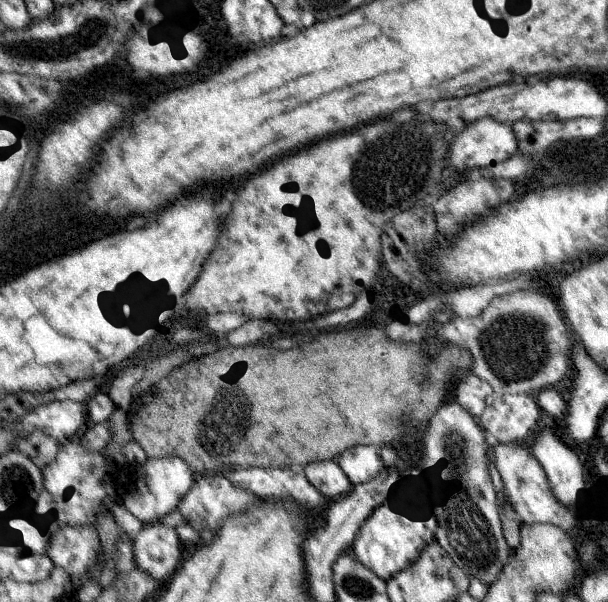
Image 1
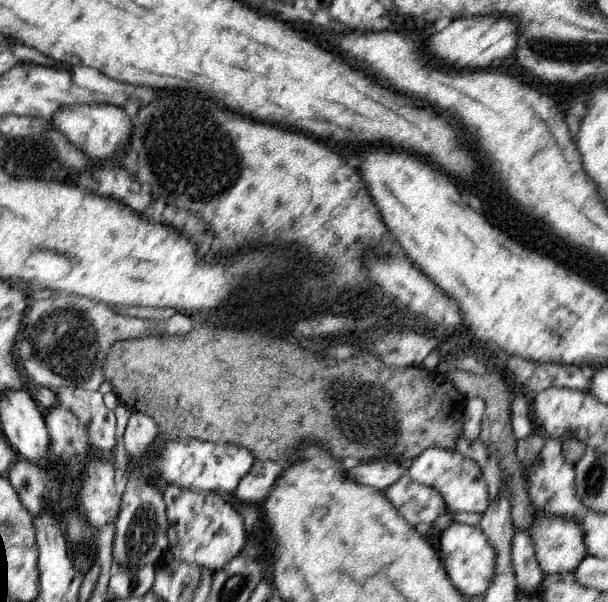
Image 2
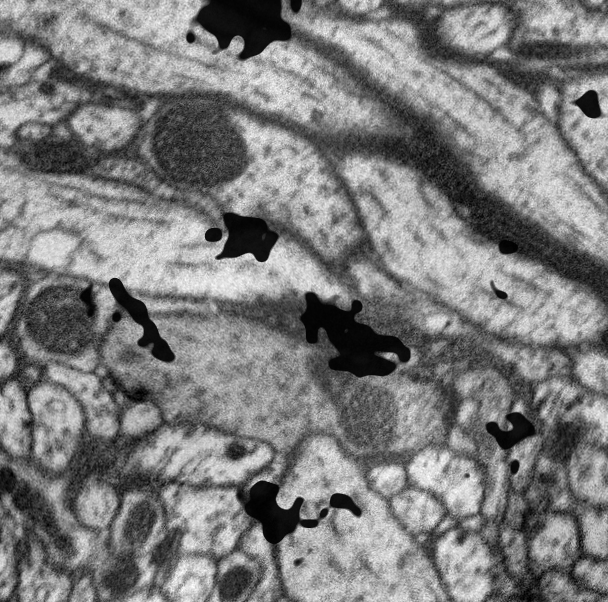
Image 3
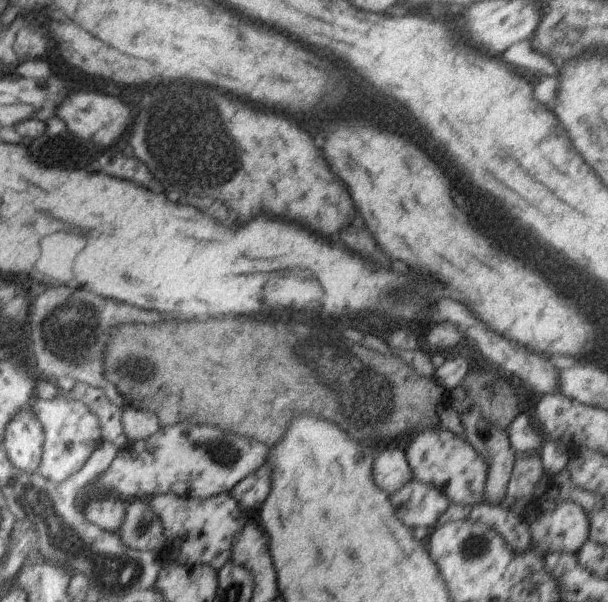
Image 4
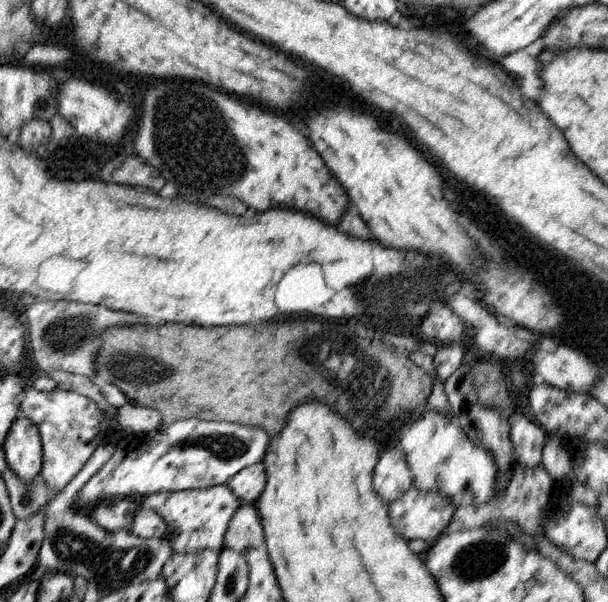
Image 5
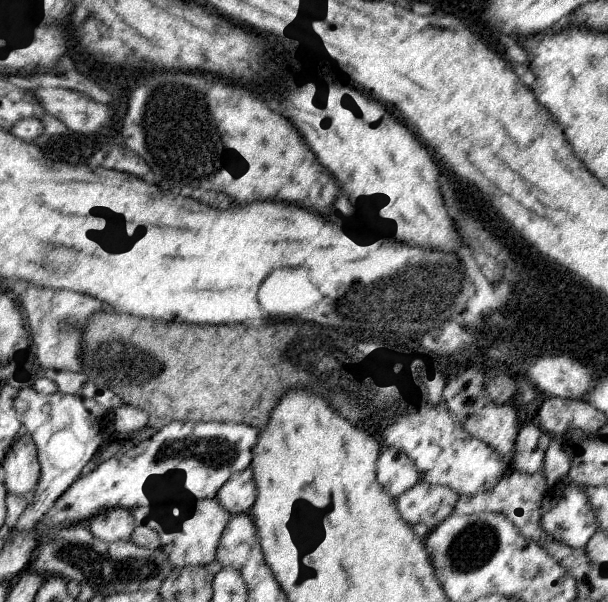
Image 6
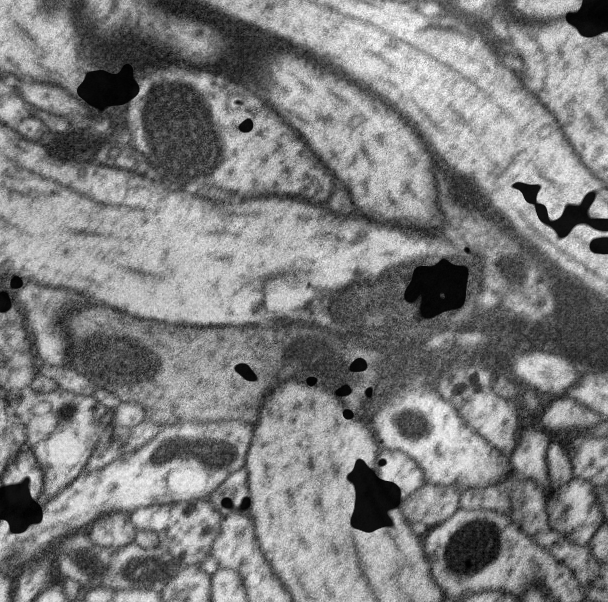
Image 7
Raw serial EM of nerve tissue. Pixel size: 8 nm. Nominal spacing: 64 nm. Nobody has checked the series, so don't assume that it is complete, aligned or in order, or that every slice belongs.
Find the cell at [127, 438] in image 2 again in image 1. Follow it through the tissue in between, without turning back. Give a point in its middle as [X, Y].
[467, 520]

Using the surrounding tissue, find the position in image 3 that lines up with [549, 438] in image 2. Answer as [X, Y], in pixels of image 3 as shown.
[542, 433]

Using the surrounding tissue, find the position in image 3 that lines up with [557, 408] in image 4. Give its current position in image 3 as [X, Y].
[556, 391]

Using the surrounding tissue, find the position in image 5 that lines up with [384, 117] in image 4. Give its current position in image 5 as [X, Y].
[381, 125]

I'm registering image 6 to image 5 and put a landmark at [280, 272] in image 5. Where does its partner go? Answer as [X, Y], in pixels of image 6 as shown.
[263, 273]

